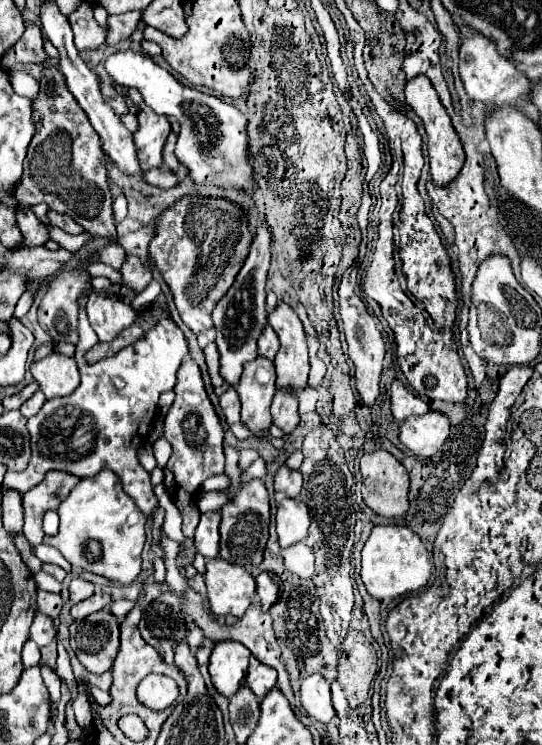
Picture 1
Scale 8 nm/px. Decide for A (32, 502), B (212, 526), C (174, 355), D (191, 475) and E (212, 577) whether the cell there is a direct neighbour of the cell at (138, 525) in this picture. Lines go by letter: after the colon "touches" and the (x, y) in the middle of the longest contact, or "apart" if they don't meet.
A: touches (68, 493)
B: apart
C: touches (122, 488)
D: apart
E: apart

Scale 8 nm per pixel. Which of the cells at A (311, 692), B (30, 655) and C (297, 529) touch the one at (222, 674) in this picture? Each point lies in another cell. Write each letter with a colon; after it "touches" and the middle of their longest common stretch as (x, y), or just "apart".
A: apart
B: apart
C: apart

